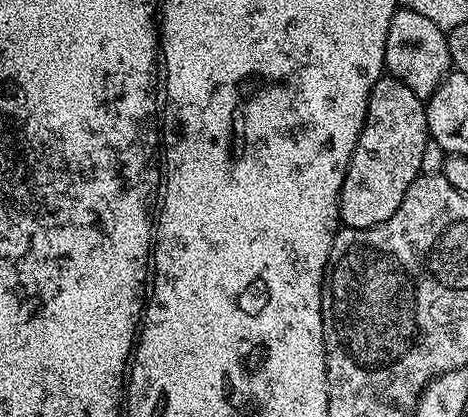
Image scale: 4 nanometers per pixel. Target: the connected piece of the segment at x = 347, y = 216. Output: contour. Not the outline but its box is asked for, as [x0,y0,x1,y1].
[339,77,429,229]

